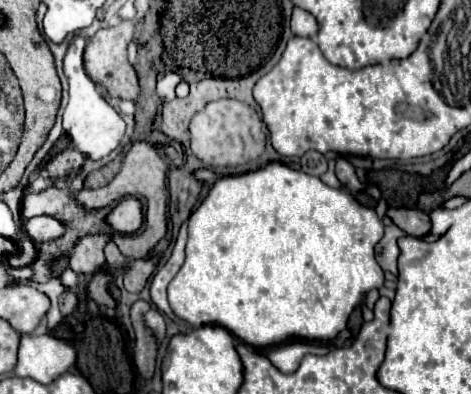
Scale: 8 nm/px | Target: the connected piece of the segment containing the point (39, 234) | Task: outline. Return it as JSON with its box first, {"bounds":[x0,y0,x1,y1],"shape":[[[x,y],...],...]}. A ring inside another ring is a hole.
{"bounds":[23,216,65,244],"shape":[[[35,216],[33,220],[23,222],[23,232],[35,242],[41,244],[45,240],[55,240],[65,234],[65,222],[55,216]]]}

